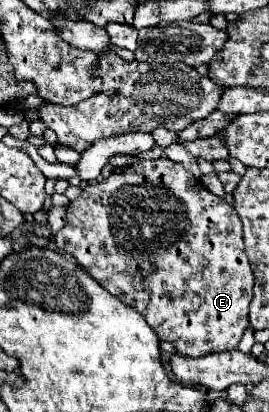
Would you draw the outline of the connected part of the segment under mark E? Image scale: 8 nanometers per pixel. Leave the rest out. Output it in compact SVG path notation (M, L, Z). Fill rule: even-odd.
M169 158L159 160L141 160L137 166L117 168L111 172L109 178L89 182L81 196L75 198L67 206L67 224L55 234L55 242L61 252L71 254L81 268L85 268L101 286L105 286L113 296L117 296L127 306L135 308L139 314L145 316L147 324L157 332L157 336L165 342L171 342L179 354L183 356L203 356L217 350L235 350L245 328L249 326L249 304L253 298L253 272L247 262L247 254L243 248L241 238L241 218L237 216L237 210L227 204L221 196L215 196L209 192L199 178L195 178L189 170L183 168L183 164L177 164Z

